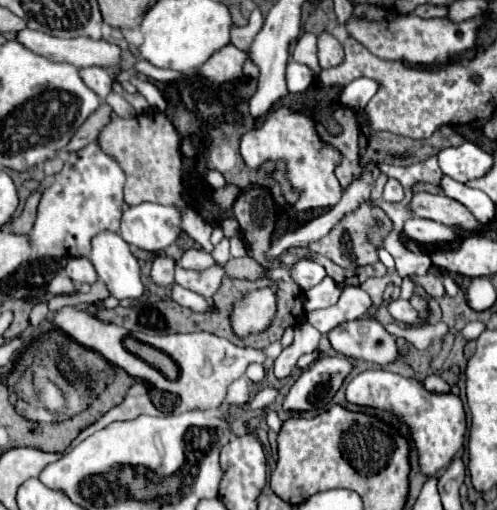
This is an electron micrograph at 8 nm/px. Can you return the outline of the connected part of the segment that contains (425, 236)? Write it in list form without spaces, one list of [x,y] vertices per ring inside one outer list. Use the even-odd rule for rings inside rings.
[[[410,218],[404,222],[404,234],[416,242],[422,244],[434,244],[434,242],[452,242],[456,238],[454,230],[438,224],[434,220],[422,220],[422,218]]]

